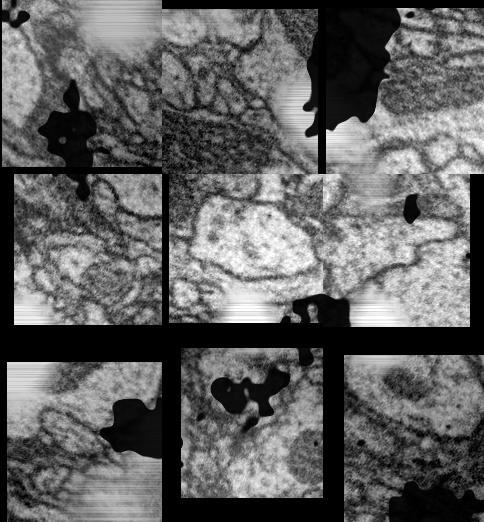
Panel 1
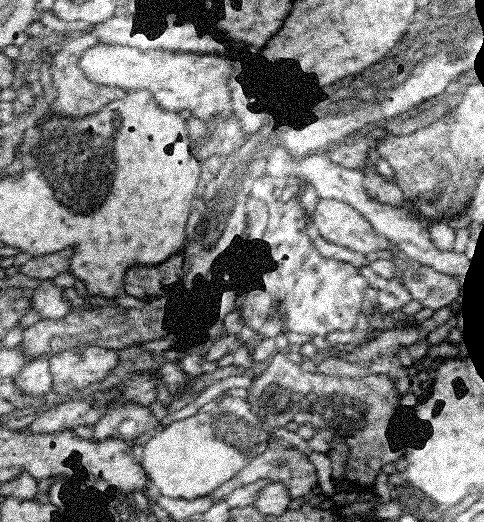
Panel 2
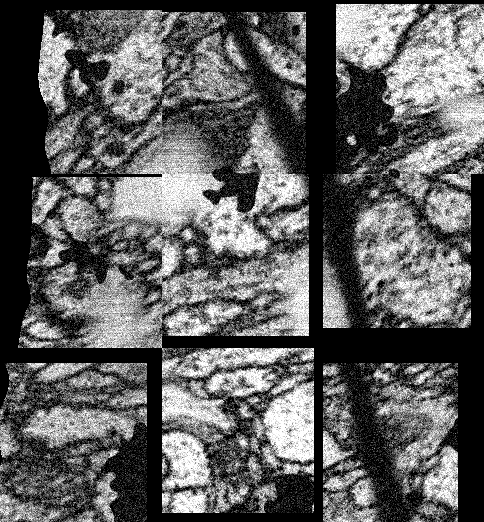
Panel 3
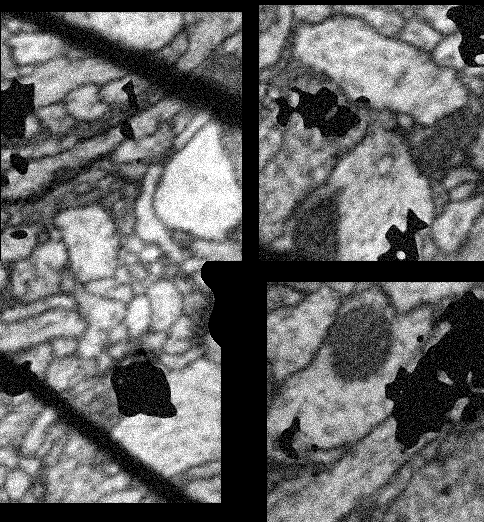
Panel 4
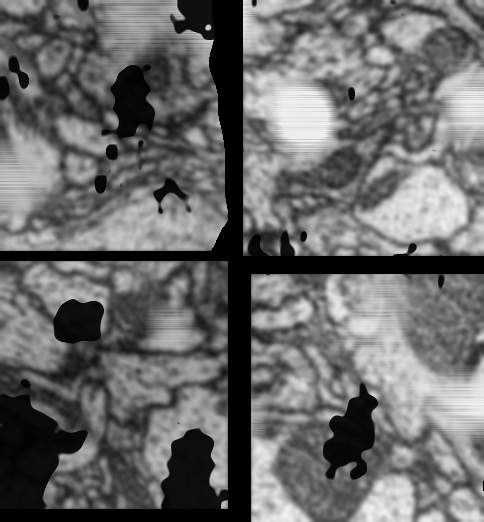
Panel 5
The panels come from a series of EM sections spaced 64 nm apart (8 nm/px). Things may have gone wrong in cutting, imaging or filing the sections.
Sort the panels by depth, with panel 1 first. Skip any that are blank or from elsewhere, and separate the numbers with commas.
1, 5, 2, 3, 4

